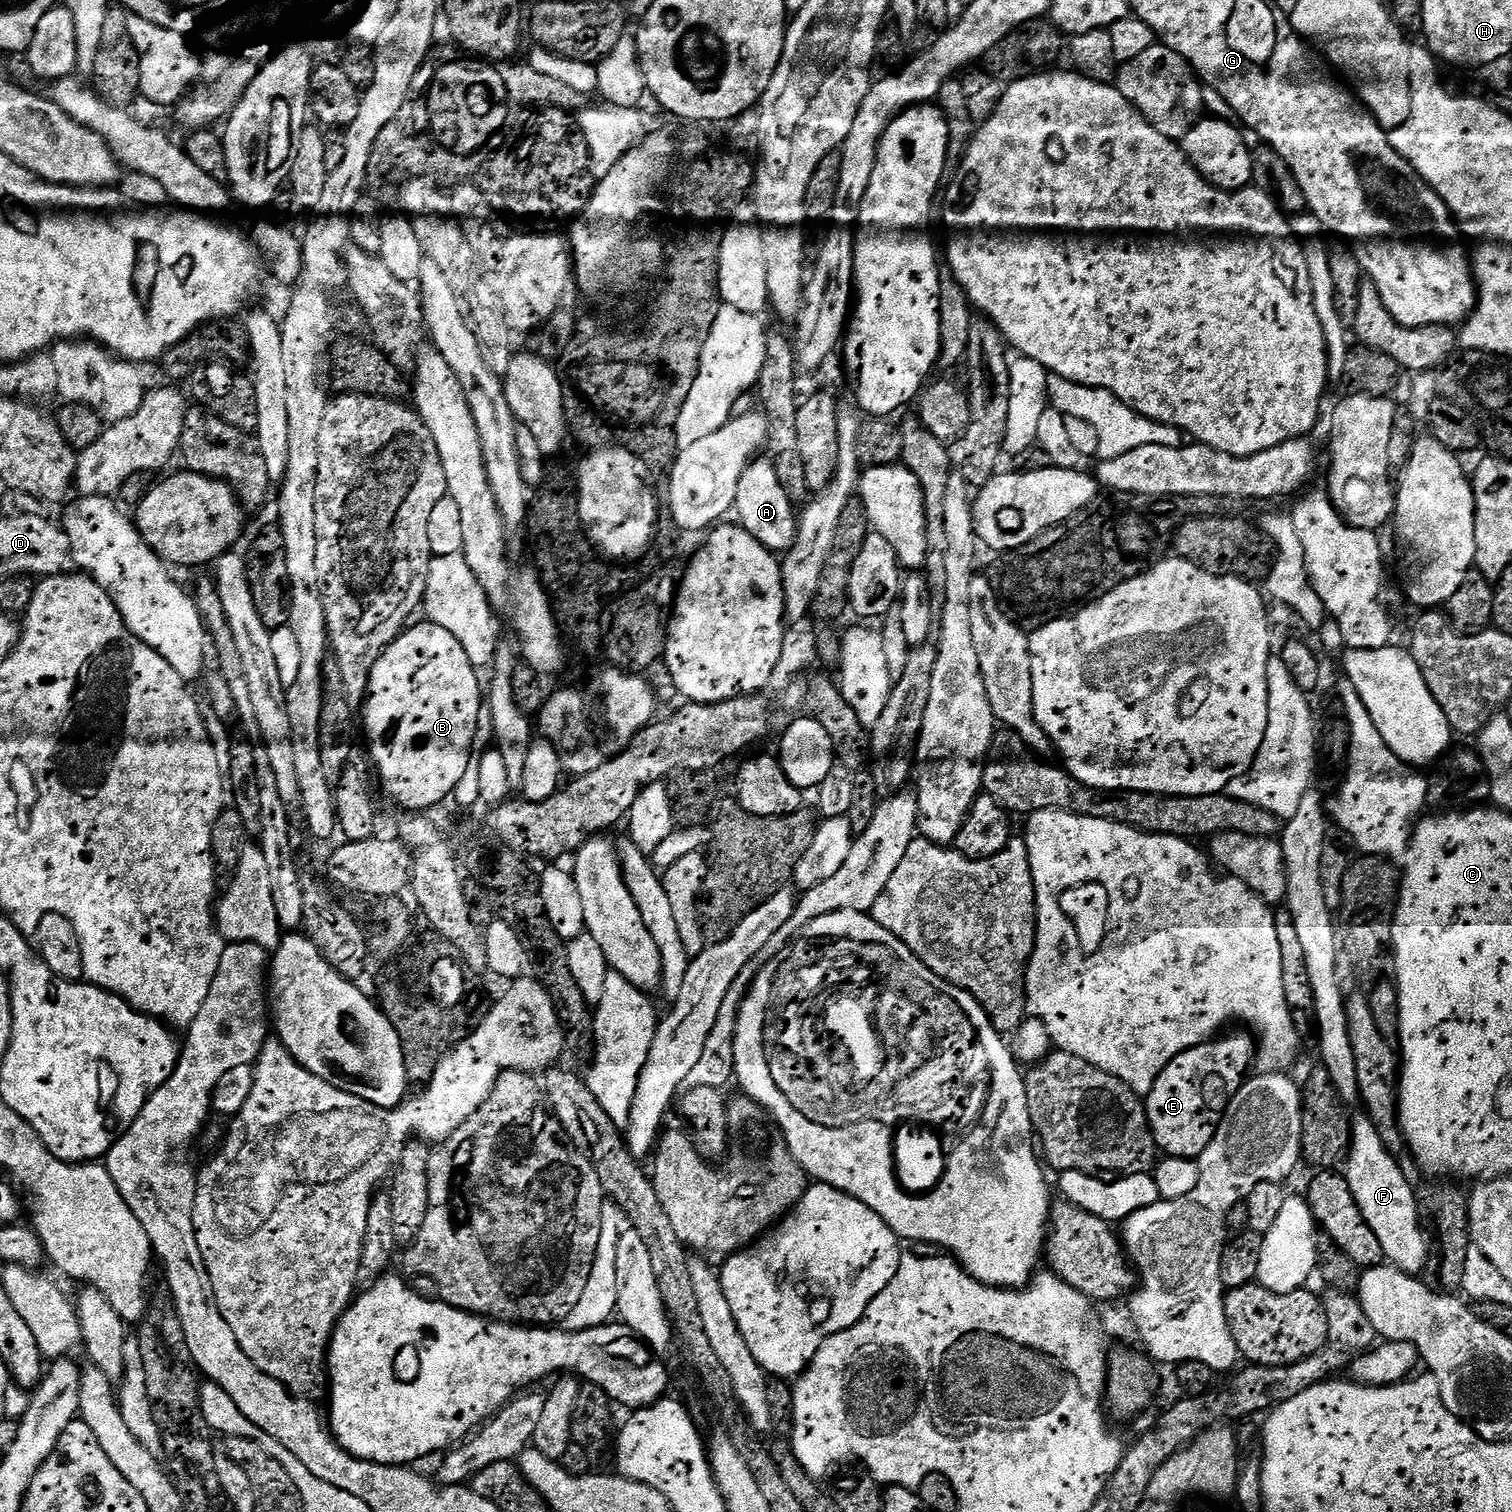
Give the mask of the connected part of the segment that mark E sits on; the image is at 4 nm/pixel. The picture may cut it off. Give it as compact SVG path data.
M1251 1035L1223 1036L1178 1054L1158 1074L1158 1082L1154 1082L1154 1090L1146 1098L1146 1107L1156 1147L1161 1153L1187 1160L1199 1158L1206 1146L1210 1146L1228 1103L1244 1085L1256 1058L1257 1045Z

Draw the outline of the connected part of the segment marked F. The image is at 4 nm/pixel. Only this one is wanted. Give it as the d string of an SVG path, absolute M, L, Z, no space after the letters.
M1367 1114L1359 1115L1353 1115L1350 1120L1350 1143L1342 1168L1350 1194L1354 1194L1354 1202L1358 1202L1362 1218L1366 1218L1366 1226L1374 1230L1374 1238L1378 1238L1382 1246L1385 1261L1399 1272L1419 1277L1420 1271L1430 1264L1430 1240L1422 1227L1416 1188L1400 1169L1397 1157L1385 1147L1372 1119Z

